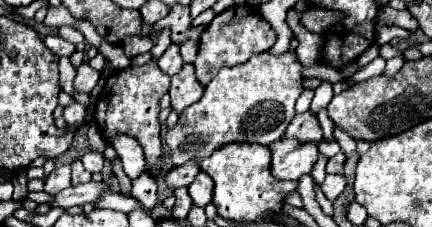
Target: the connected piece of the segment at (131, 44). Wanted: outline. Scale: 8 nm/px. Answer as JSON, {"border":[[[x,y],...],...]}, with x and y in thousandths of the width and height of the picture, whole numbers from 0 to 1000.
{"border":[[[306,159],[306,167],[292,167],[292,194],[287,194],[287,229],[292,229],[292,247],[301,247],[301,256],[313,251],[315,238],[329,238],[329,229],[347,229],[352,220],[352,176],[347,167],[315,167],[315,159]]]}

